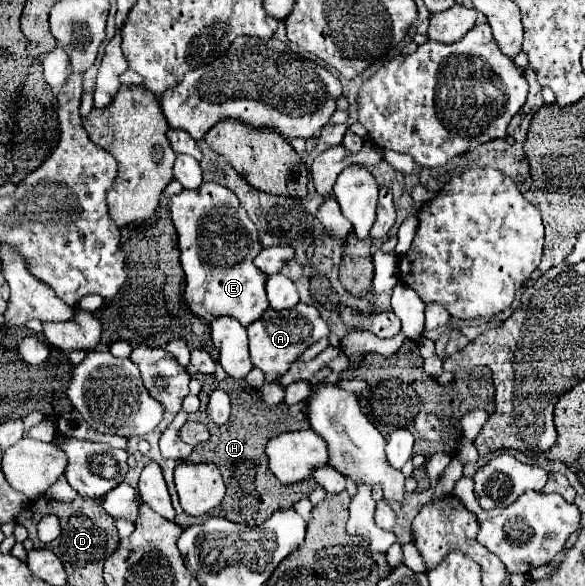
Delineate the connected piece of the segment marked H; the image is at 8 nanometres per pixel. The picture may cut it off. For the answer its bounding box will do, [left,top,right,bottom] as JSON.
[185,373,313,525]

